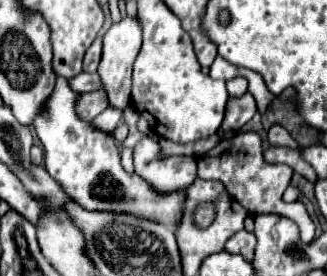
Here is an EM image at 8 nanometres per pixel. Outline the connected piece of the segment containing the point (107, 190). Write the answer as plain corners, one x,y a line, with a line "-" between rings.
57,76
55,90
41,106
33,128
45,148
45,168
47,172
67,190
67,194
85,210
97,212
119,212
131,214
135,218
159,222
169,230
179,228
183,216
183,202
187,198
185,190
175,192
157,192
147,180
137,174
123,170
119,160
119,148
111,134
105,134
99,128
93,128
91,122
85,122
77,116
75,104
79,94
71,90
67,78

